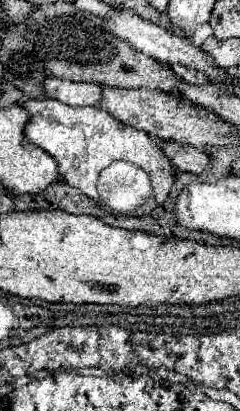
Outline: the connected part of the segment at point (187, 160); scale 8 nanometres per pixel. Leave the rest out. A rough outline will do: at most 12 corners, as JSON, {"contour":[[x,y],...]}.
{"contour":[[161,142],[181,172],[205,174],[211,160],[203,150],[179,142]]}

